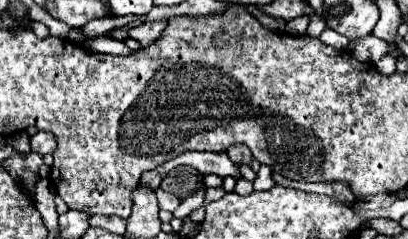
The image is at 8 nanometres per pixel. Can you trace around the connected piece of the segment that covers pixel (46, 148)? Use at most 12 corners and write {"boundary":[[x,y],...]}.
{"boundary":[[51,132],[31,136],[31,148],[39,154],[53,154],[57,138]]}

